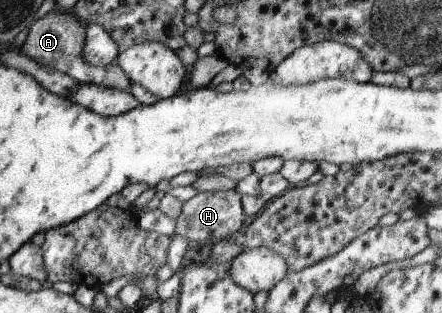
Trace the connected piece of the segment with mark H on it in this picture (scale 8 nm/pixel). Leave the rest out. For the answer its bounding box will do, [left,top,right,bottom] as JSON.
[174,188,246,243]

